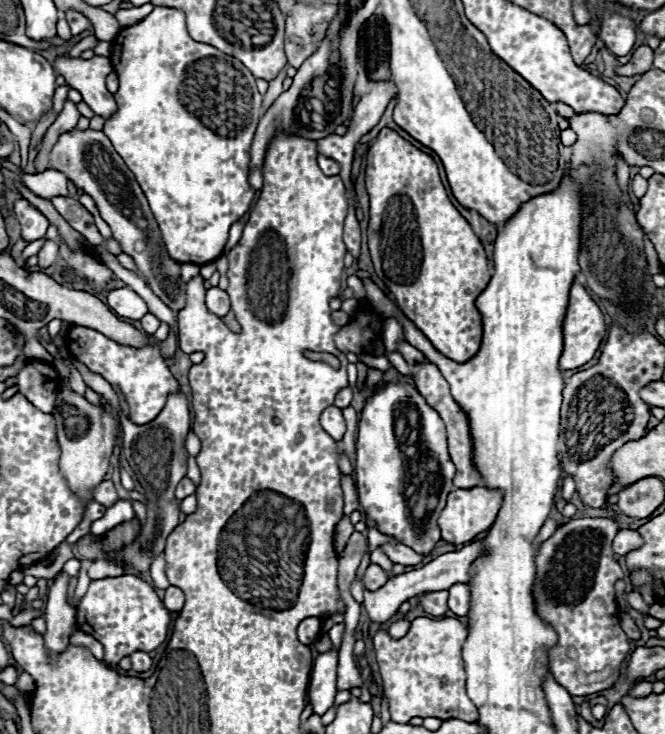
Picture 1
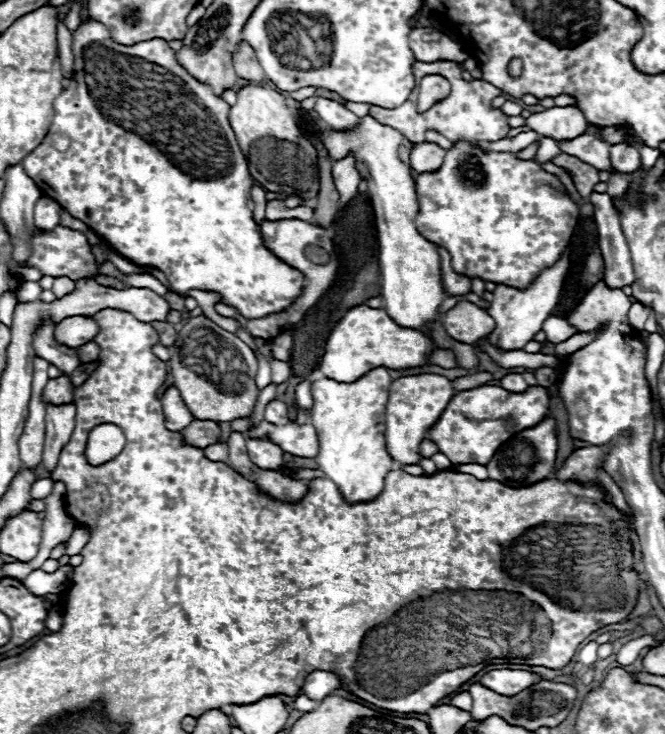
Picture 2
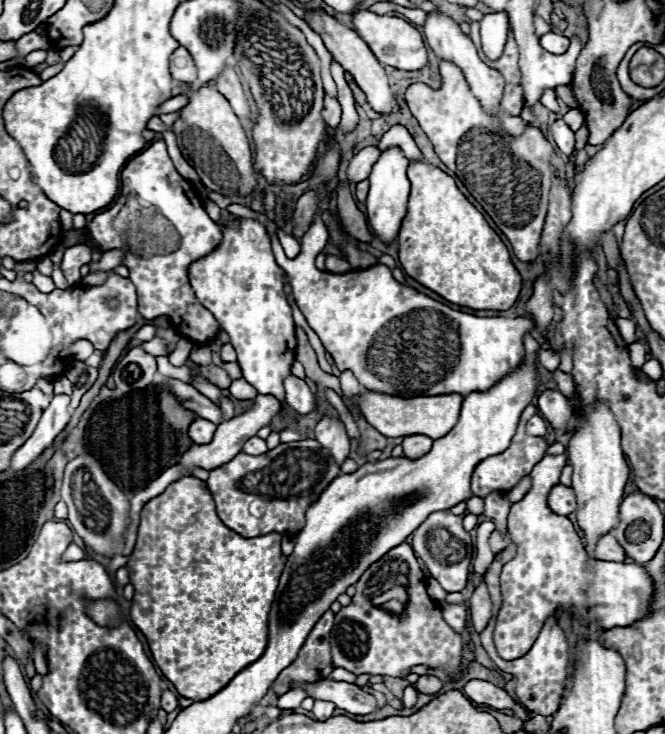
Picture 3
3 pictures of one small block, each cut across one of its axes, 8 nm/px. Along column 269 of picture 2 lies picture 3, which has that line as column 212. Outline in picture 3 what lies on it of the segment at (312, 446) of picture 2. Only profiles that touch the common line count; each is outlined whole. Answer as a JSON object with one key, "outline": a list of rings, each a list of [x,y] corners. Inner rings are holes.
{"outline":[[[196,418],[190,426],[188,426],[188,436],[194,444],[210,444],[216,432],[216,424],[206,420],[206,418]]]}

